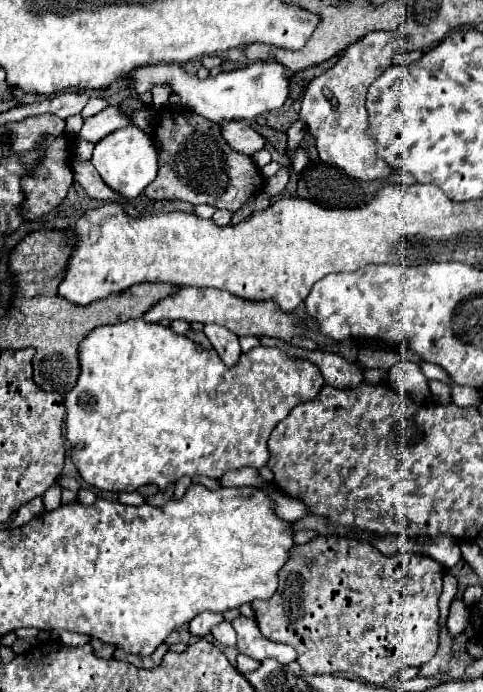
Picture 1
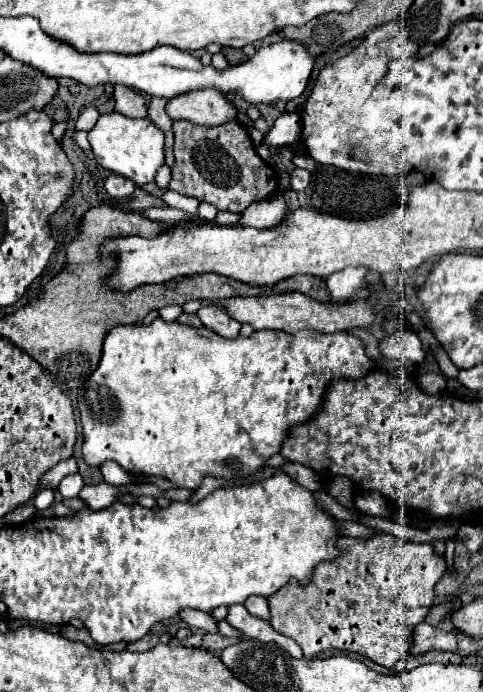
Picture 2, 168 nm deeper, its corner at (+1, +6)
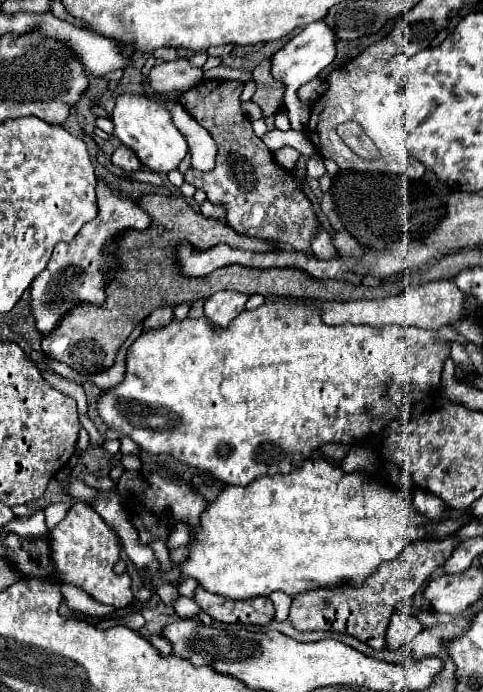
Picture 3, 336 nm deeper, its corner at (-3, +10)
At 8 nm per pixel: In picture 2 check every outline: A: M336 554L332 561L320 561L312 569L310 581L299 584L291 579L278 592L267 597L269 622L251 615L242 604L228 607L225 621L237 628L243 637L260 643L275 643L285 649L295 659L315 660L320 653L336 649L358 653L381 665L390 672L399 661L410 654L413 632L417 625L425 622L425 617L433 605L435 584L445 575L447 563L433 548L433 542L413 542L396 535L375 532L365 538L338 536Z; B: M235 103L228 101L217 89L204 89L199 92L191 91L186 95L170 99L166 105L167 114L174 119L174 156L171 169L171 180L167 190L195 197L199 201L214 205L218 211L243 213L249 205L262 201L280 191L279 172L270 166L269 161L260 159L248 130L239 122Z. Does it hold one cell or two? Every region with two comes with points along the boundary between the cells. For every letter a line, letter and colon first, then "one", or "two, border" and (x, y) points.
A: two, border (267, 622), (279, 632), (290, 636), (298, 644), (304, 657)
B: two, border (174, 120), (187, 119), (202, 125), (218, 125), (224, 124), (227, 121), (236, 122)

